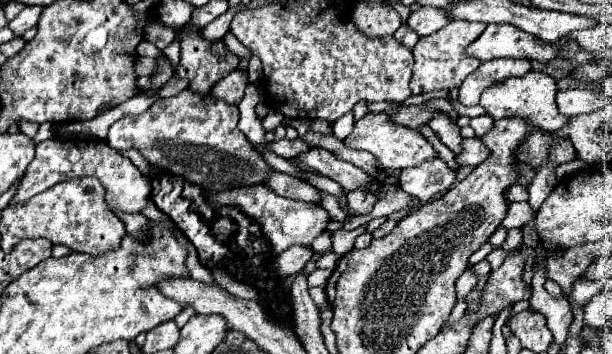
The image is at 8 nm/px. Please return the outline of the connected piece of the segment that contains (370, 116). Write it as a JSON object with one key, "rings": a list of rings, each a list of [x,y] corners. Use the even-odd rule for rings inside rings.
{"rings":[[[366,113],[362,119],[358,119],[354,123],[354,131],[344,139],[344,145],[350,149],[364,149],[372,153],[382,163],[382,167],[388,167],[388,169],[416,167],[422,161],[438,155],[434,147],[416,129],[396,125],[394,121],[390,121],[386,113]]]}

